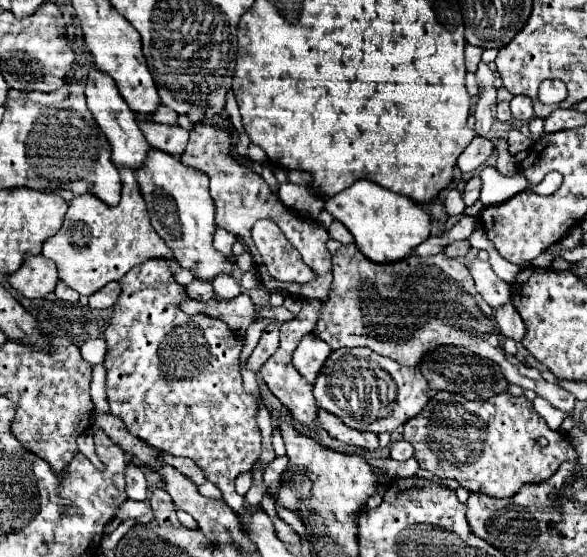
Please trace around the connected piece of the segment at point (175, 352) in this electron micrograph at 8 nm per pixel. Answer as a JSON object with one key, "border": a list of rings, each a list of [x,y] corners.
{"border":[[[146,261],[134,267],[120,281],[120,285],[122,295],[114,305],[112,321],[104,331],[104,341],[108,347],[104,367],[110,413],[120,417],[128,431],[146,445],[196,461],[206,479],[218,485],[222,499],[240,515],[240,521],[244,523],[250,519],[250,511],[242,505],[244,497],[236,493],[234,481],[238,475],[252,471],[260,455],[262,437],[256,423],[260,403],[242,387],[240,337],[222,319],[208,315],[186,315],[178,309],[178,303],[186,299],[186,289],[180,287],[174,277],[170,277],[166,261]]]}

